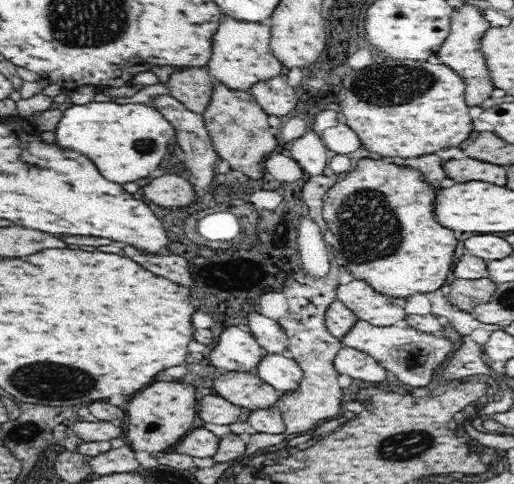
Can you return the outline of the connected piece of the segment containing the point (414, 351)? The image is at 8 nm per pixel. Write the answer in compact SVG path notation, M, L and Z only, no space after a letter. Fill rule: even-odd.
M359 319L351 327L351 331L340 338L340 341L347 347L369 354L376 362L379 362L381 367L385 367L389 373L395 373L395 377L399 377L403 383L413 385L413 387L429 385L435 369L441 365L441 362L453 349L453 342L439 334L427 335L427 332L417 331L409 326L404 328L395 325L377 327L368 321ZM427 347L429 347L428 354ZM425 355L428 355L429 358L433 357L433 359L424 363L415 363L417 357L425 357Z

